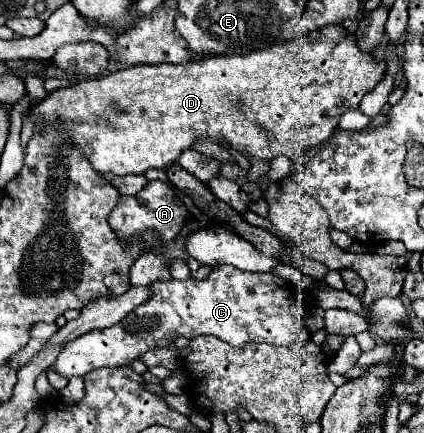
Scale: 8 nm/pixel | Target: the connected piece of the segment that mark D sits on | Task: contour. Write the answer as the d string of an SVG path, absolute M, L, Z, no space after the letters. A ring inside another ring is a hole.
M325 25L323 29L318 29L299 37L299 39L293 39L279 43L279 45L271 45L263 51L253 51L249 55L219 55L219 57L201 57L201 59L195 59L195 61L189 61L185 65L173 65L173 63L159 63L159 65L135 65L135 67L127 67L123 71L117 71L117 73L111 73L111 75L105 75L101 79L89 79L89 81L81 81L77 83L75 87L63 87L63 89L57 89L53 93L49 93L39 105L33 105L31 109L31 119L35 121L37 115L41 115L43 121L65 121L69 123L67 127L73 127L69 131L69 137L75 145L81 145L79 149L85 151L85 155L89 157L91 165L95 171L99 173L113 173L113 175L139 175L139 173L145 173L147 169L165 169L169 167L171 163L175 163L179 159L179 153L183 149L189 149L193 145L193 141L197 137L209 137L213 141L219 141L219 139L225 139L229 145L233 145L237 151L241 153L249 153L257 159L263 159L263 161L271 161L273 157L277 155L287 155L293 162L299 163L299 169L301 169L301 151L299 149L305 149L305 147L315 147L317 143L325 141L333 131L335 127L339 125L339 117L343 115L343 111L347 109L353 109L353 107L359 107L361 99L365 93L369 93L381 79L383 79L383 71L385 71L385 63L377 63L375 57L371 53L361 53L359 47L357 47L357 41L353 39L355 35L351 31L347 31L345 27L337 27L337 25ZM235 101L241 101L239 107L235 107L233 103ZM113 107L119 107L123 111L123 115L117 115L113 113Z

